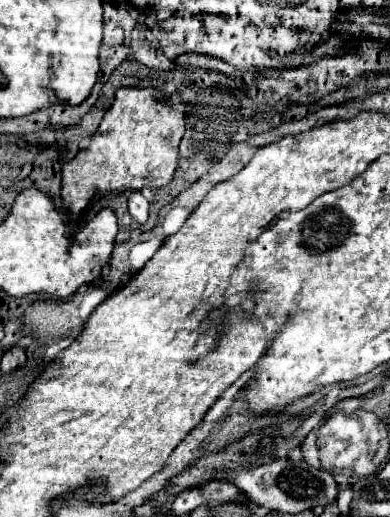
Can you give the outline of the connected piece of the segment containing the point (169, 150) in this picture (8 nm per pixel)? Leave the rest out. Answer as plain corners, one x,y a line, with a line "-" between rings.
119,87
115,91
113,105
101,119
99,129
91,135
89,147
79,151
71,161
63,167
63,205
71,211
73,219
81,215
81,211
89,205
93,195
105,193
119,193
127,189
141,189
141,187
163,187
173,181
173,173
179,163
179,143
185,135
185,119
187,119
187,103
181,99
171,101
157,101
139,87

